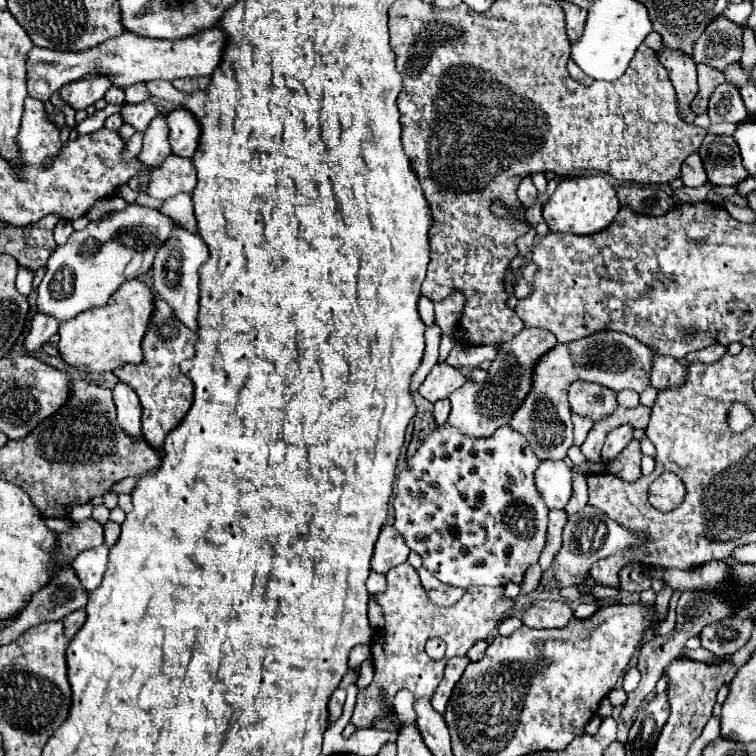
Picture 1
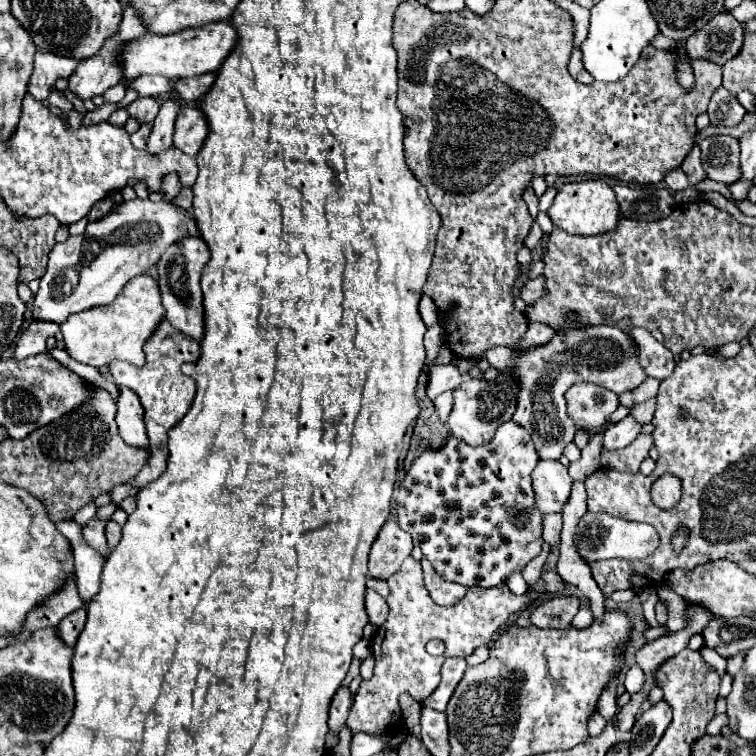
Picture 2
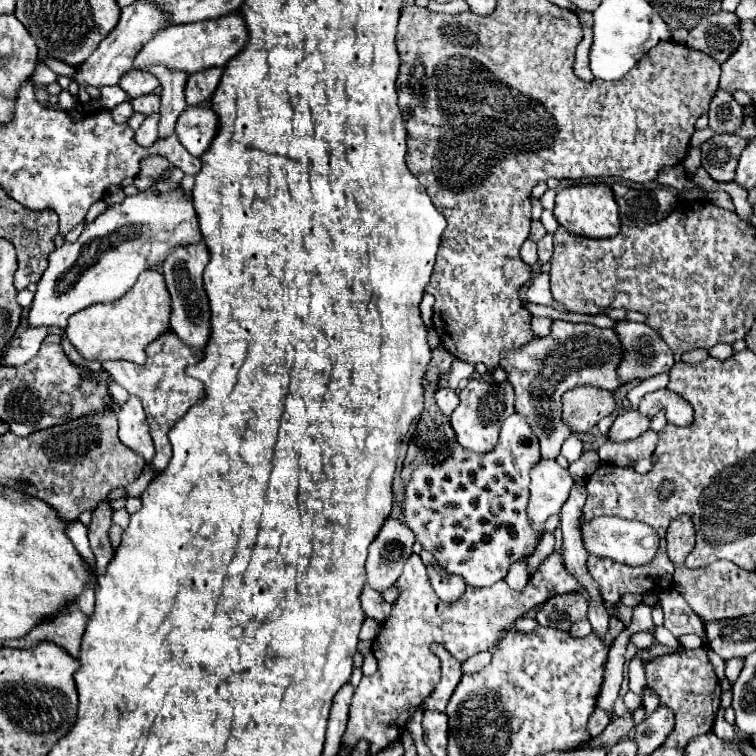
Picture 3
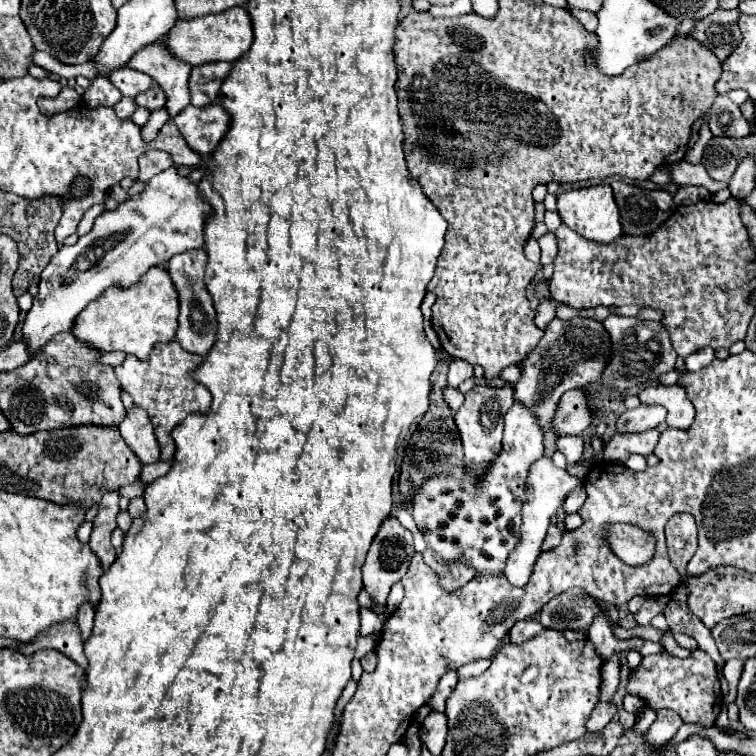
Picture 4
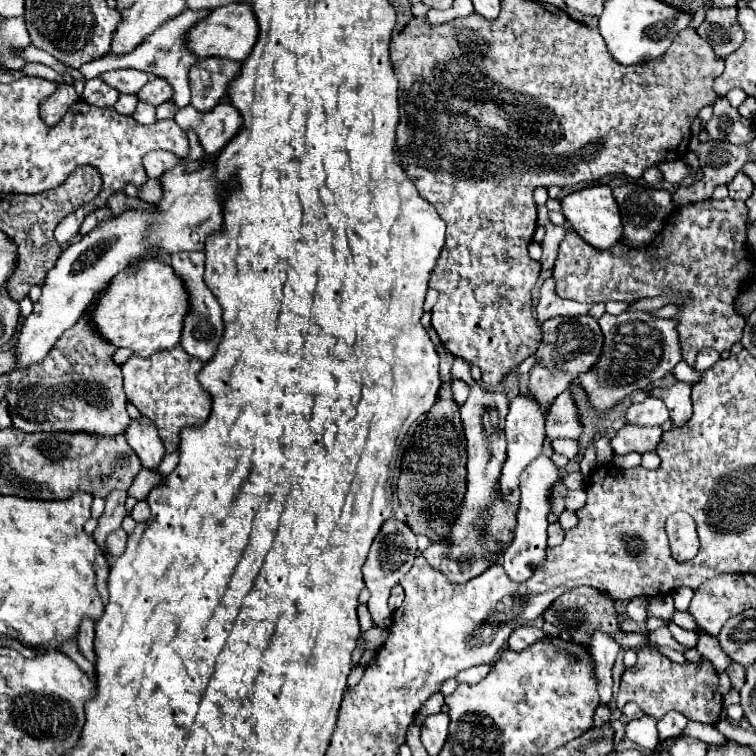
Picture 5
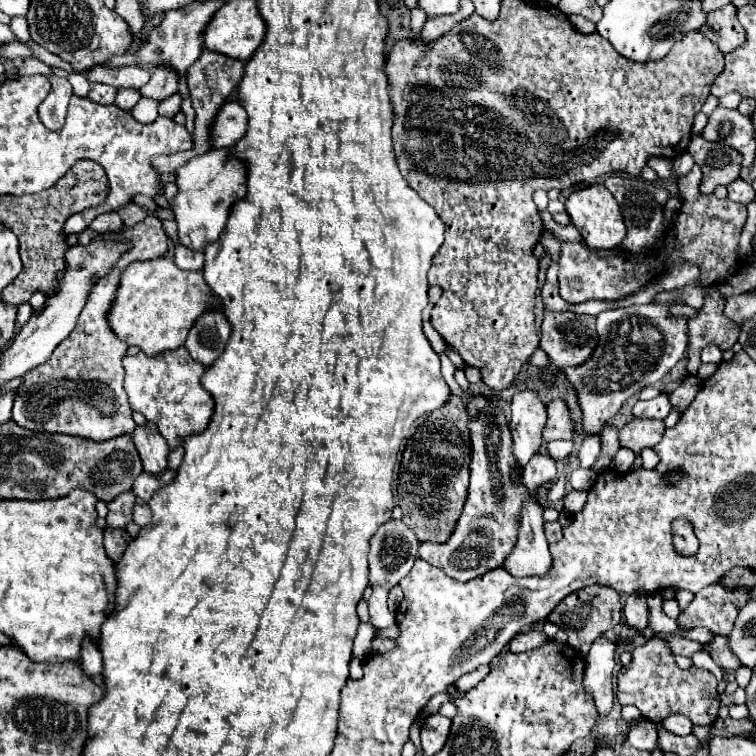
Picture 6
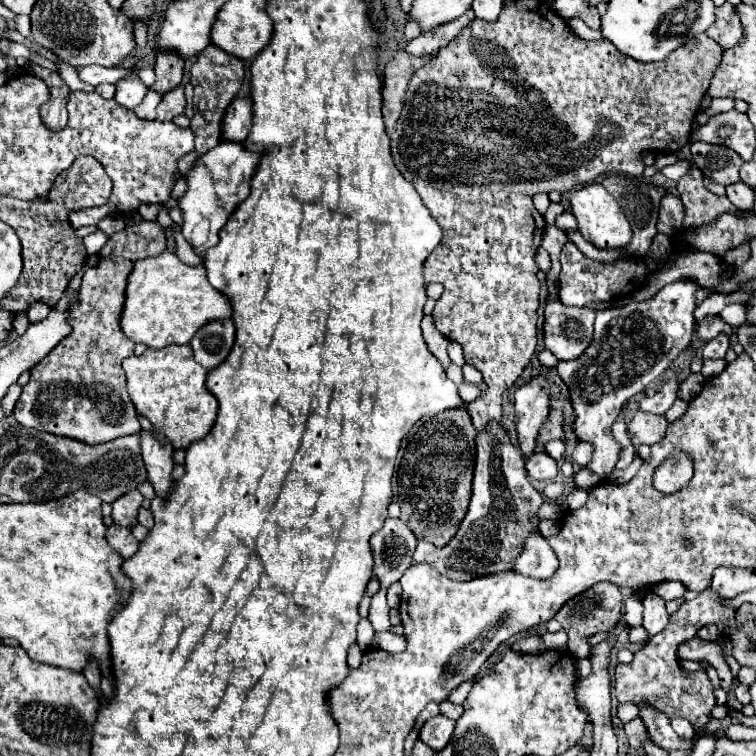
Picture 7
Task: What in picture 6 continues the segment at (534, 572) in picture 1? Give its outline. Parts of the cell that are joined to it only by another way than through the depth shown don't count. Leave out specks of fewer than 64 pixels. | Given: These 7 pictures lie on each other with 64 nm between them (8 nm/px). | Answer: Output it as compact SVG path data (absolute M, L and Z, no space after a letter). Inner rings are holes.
M546 522L544 524L544 534L550 542L558 542L562 538L562 526L558 522Z

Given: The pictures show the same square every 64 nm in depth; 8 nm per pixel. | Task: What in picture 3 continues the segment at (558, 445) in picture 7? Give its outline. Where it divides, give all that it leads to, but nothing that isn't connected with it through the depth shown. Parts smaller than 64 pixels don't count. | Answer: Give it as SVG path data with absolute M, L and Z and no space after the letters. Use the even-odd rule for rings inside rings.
M572 434L572 436L563 443L561 455L566 456L568 462L574 462L574 460L580 458L580 454L582 454L582 442L580 442L580 438L578 438L576 434Z

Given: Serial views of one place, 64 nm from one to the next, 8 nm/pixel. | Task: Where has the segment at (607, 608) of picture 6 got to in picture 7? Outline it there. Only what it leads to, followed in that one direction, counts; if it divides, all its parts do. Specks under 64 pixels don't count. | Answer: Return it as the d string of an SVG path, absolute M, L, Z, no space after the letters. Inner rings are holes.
M596 584L596 588L588 588L584 594L568 600L564 608L554 616L562 628L568 634L568 648L576 658L588 658L590 656L590 644L586 642L588 636L596 632L608 632L614 628L614 624L620 620L622 612L622 594L616 584Z

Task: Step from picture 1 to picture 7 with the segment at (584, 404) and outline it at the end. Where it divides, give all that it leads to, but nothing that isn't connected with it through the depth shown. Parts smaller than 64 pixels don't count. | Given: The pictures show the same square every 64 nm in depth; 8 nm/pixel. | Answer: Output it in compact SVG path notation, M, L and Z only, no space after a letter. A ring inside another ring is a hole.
M550 410L548 420L542 424L538 432L538 444L546 444L550 440L560 440L562 434L562 412L560 410Z

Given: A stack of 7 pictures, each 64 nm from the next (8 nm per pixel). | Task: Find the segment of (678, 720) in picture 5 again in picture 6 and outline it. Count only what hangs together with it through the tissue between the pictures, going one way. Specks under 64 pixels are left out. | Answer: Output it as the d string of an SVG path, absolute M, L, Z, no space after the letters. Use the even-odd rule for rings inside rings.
M674 714L674 716L668 716L664 722L664 728L672 734L678 734L678 736L688 736L692 732L692 722L682 716L682 714Z

